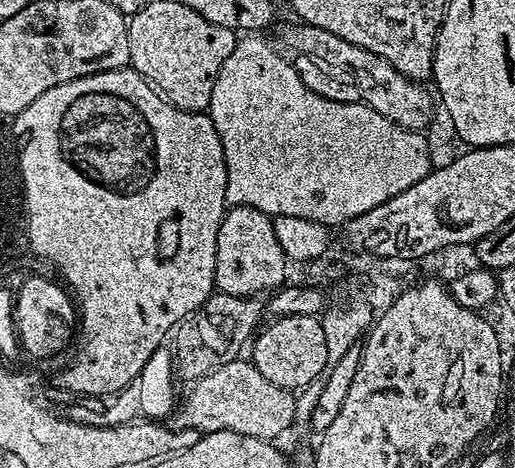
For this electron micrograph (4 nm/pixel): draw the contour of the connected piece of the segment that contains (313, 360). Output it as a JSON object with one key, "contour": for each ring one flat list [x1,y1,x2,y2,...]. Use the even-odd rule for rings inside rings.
{"contour":[[290,315,269,322,268,326,264,325,255,334,250,345,250,360,258,367,258,371,262,371,265,379,270,379,274,387,293,391,305,389,312,381,321,380,329,368,329,363,326,359,326,335,322,335,320,317]]}

